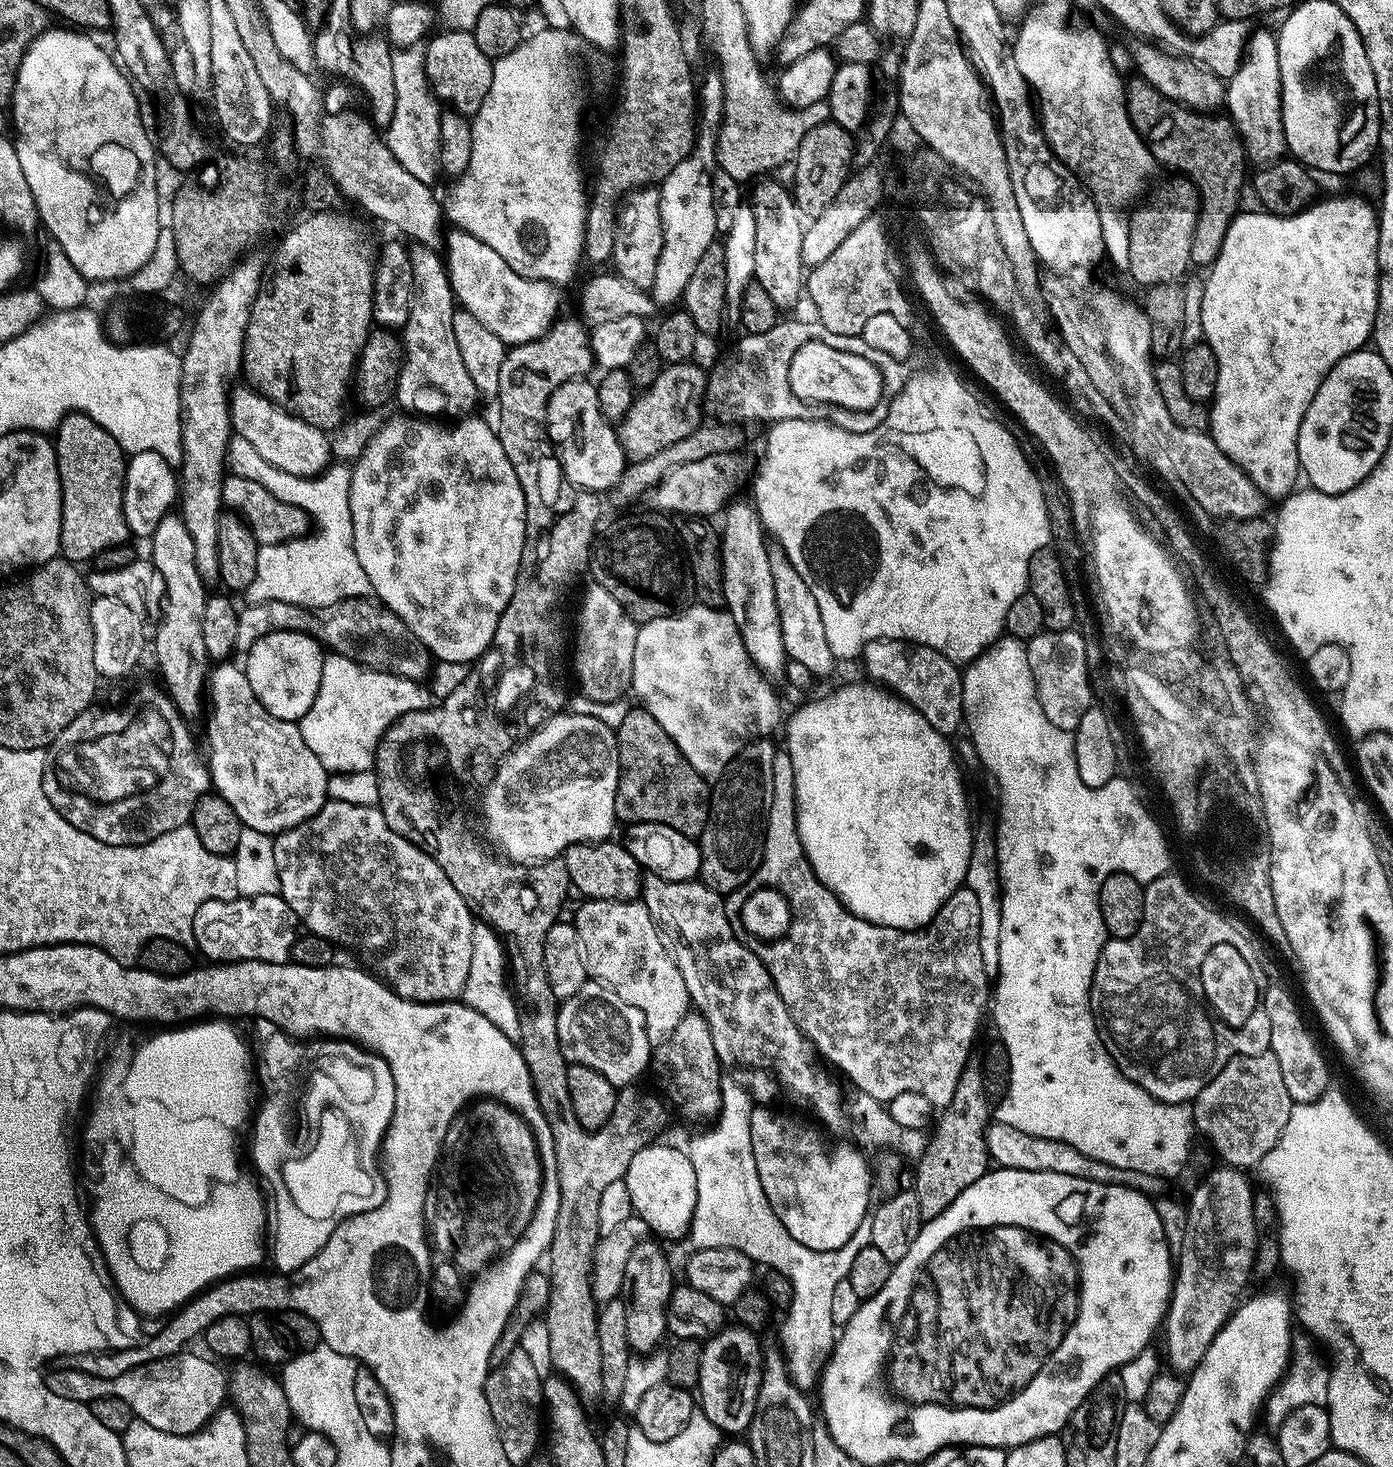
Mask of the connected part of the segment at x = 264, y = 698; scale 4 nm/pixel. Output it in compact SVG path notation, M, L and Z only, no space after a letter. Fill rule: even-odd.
M271 632L246 653L242 667L250 682L250 690L274 718L299 722L314 706L318 686L322 682L322 666L326 652L319 640L306 632Z

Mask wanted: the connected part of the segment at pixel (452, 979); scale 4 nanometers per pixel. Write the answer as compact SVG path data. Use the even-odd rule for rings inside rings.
M327 799L318 810L318 814L314 814L309 820L304 820L298 826L279 833L274 839L273 850L280 883L279 896L284 899L286 906L290 906L297 921L309 933L320 935L340 948L342 946L349 948L352 952L357 952L365 960L363 963L402 998L423 1004L441 1004L444 1000L463 997L466 974L470 974L470 950L472 949L470 938L474 923L472 911L466 906L462 894L458 894L458 890L454 890L450 878L446 878L446 874L442 874L442 866L438 866L436 857L422 851L417 844L411 844L402 834L390 830L390 826L386 826L386 818L381 814L379 807L354 805L351 802Z

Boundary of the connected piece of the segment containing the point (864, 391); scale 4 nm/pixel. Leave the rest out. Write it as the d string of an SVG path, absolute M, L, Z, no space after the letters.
M805 339L789 362L789 384L797 398L806 403L832 403L846 410L866 411L879 402L881 381L878 370L871 359L859 356L856 352L847 352L844 348L835 348L827 339Z

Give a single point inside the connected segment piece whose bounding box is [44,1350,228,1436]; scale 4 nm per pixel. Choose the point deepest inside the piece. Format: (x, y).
(179, 1394)

